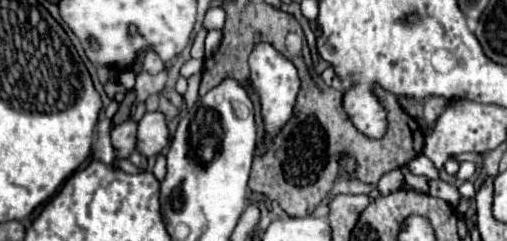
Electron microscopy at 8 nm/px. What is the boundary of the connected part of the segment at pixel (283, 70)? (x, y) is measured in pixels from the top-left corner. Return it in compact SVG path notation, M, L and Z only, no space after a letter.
M260 42L254 46L252 54L250 54L250 80L254 90L260 96L260 114L266 126L266 136L272 140L278 130L294 116L294 102L298 98L298 90L300 90L300 78L298 78L298 70L296 66L282 54L278 54L278 50L274 50L274 46Z

